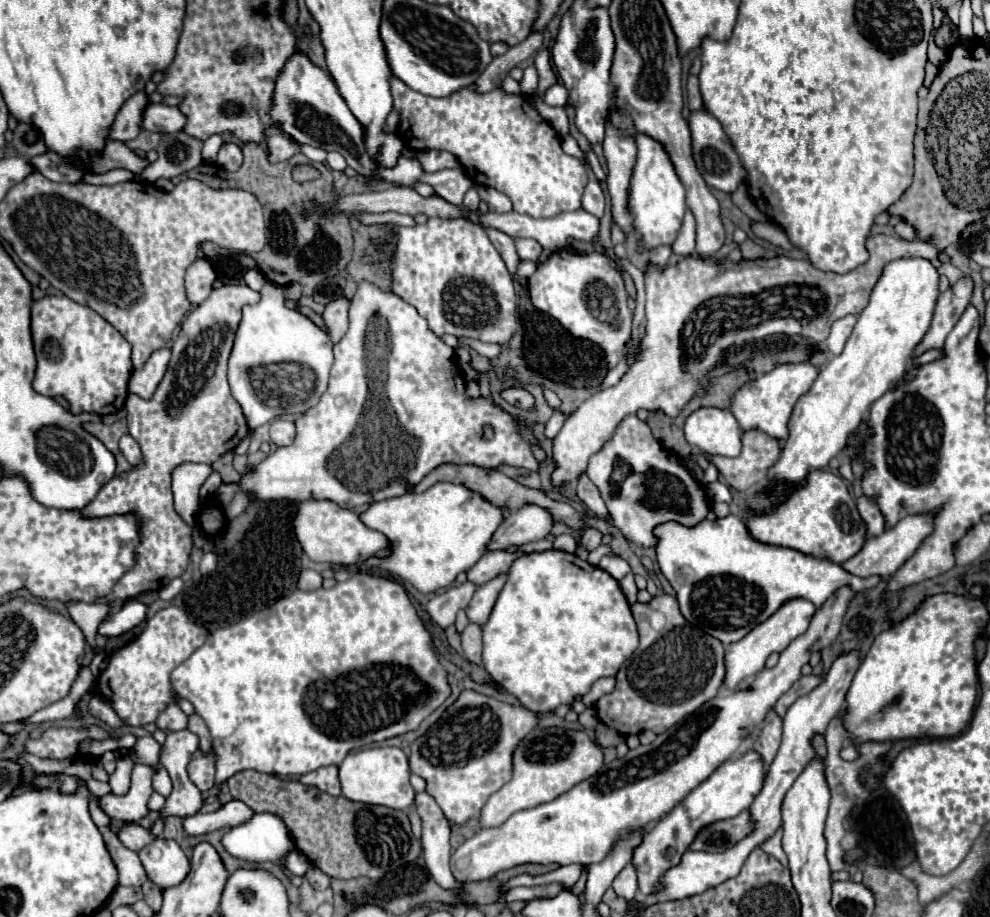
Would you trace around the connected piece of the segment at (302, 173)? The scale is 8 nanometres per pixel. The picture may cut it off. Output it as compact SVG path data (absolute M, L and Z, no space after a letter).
M297 166L295 170L293 170L293 178L297 180L297 182L305 182L305 180L315 180L319 176L319 172L315 170L315 168L311 168L311 166Z

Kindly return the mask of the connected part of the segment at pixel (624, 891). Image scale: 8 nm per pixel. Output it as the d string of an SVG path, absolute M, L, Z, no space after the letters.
M627 864L619 874L617 878L613 880L613 890L617 892L617 896L625 898L625 900L631 900L637 896L637 876L635 876L635 868L633 864Z

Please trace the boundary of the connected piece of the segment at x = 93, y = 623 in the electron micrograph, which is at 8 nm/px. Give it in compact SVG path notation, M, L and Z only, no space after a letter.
M67 602L67 612L73 622L83 630L85 640L91 644L97 636L101 620L107 616L107 604L87 604L87 602Z

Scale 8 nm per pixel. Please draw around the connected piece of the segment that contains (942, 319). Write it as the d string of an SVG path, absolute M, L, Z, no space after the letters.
M961 276L953 284L953 288L939 294L931 326L925 332L923 340L917 344L913 356L921 356L923 352L933 350L933 348L937 348L937 350L943 348L947 334L951 332L951 328L957 324L957 320L965 312L969 300L971 300L971 294L973 294L973 280L969 276Z

